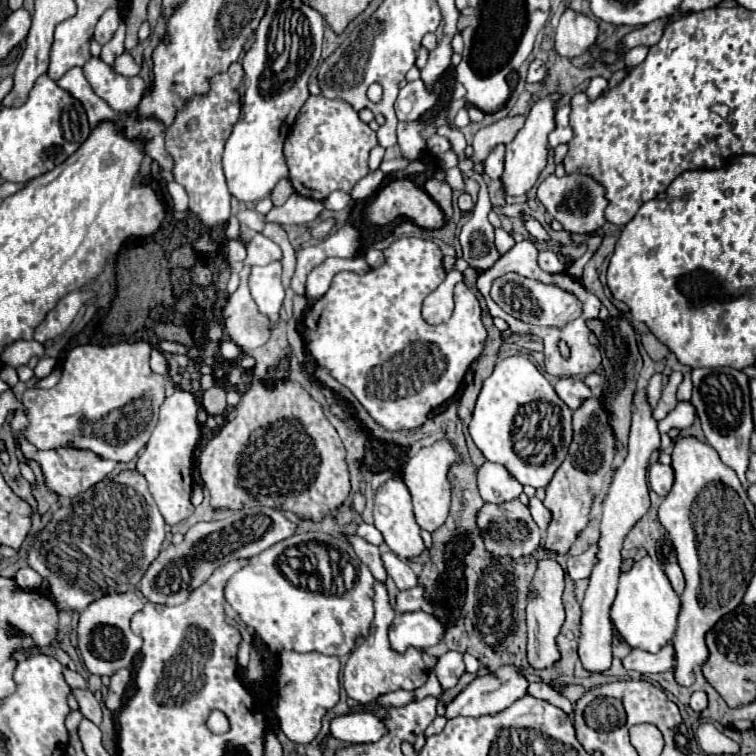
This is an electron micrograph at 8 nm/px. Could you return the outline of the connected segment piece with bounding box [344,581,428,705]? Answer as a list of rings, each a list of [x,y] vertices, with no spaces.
[[[374,581],[374,609],[376,609],[376,615],[374,615],[368,637],[364,639],[364,643],[358,649],[354,649],[350,653],[350,659],[344,667],[344,689],[346,689],[348,697],[352,697],[360,705],[374,703],[378,697],[398,691],[398,689],[414,691],[414,689],[422,687],[428,677],[428,669],[422,661],[420,651],[408,649],[404,655],[396,655],[396,651],[392,651],[388,647],[388,627],[392,625],[392,619],[396,615],[388,601],[386,585],[382,581]]]

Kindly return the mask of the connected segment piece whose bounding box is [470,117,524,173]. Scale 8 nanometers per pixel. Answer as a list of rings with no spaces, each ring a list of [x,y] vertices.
[[[506,117],[506,119],[500,119],[498,123],[492,123],[480,129],[472,141],[474,153],[470,161],[474,163],[474,171],[484,173],[484,159],[494,151],[496,145],[500,143],[508,145],[516,137],[522,125],[524,125],[524,117]]]

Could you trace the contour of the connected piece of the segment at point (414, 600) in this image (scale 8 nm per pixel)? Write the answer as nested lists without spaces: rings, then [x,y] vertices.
[[[412,587],[408,591],[400,591],[396,597],[396,613],[408,613],[408,611],[418,611],[420,605],[424,603],[424,589],[422,587]]]

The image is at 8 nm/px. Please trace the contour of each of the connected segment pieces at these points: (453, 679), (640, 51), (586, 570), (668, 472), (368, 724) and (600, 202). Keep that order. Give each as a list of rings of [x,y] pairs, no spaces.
[[[448,651],[444,653],[440,659],[438,659],[438,665],[436,665],[436,675],[440,679],[440,685],[442,689],[450,689],[458,683],[458,679],[462,677],[464,673],[464,661],[462,661],[462,653],[458,651]]]
[[[634,47],[634,49],[630,49],[630,51],[624,55],[626,71],[630,71],[630,69],[634,69],[636,65],[642,63],[646,58],[646,53],[648,53],[646,47]]]
[[[596,545],[590,547],[584,555],[568,559],[568,575],[570,575],[570,579],[578,581],[578,579],[590,577],[592,563],[596,563]]]
[[[654,463],[648,469],[648,481],[650,481],[650,487],[658,495],[668,495],[668,491],[672,489],[672,483],[674,483],[674,469],[670,465]]]
[[[344,713],[330,719],[330,737],[346,743],[374,743],[384,735],[384,725],[372,713]]]
[[[566,173],[564,177],[548,175],[540,185],[538,185],[538,199],[546,207],[546,211],[556,219],[564,231],[568,233],[594,233],[604,227],[606,217],[604,211],[608,207],[606,191],[604,187],[590,175],[584,173]]]

